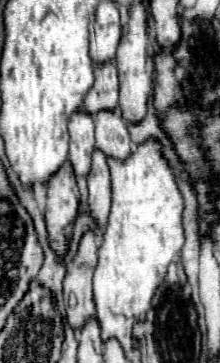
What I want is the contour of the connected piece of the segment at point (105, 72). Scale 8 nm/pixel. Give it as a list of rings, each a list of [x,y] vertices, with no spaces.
[[[114,62],[100,64],[96,70],[96,82],[84,96],[84,108],[90,114],[118,108],[118,70]]]

